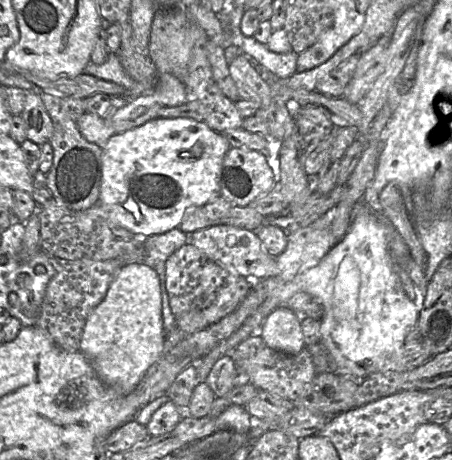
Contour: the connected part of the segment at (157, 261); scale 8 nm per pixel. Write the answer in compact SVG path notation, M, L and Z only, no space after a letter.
M174 228L166 233L143 238L145 257L143 263L156 270L160 287L165 283L165 263L167 258L188 242L189 235Z

